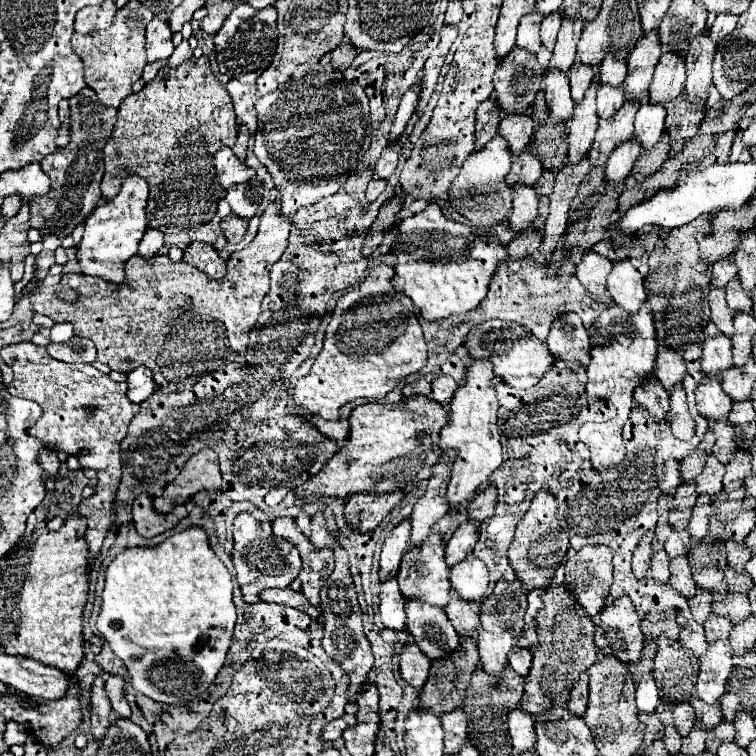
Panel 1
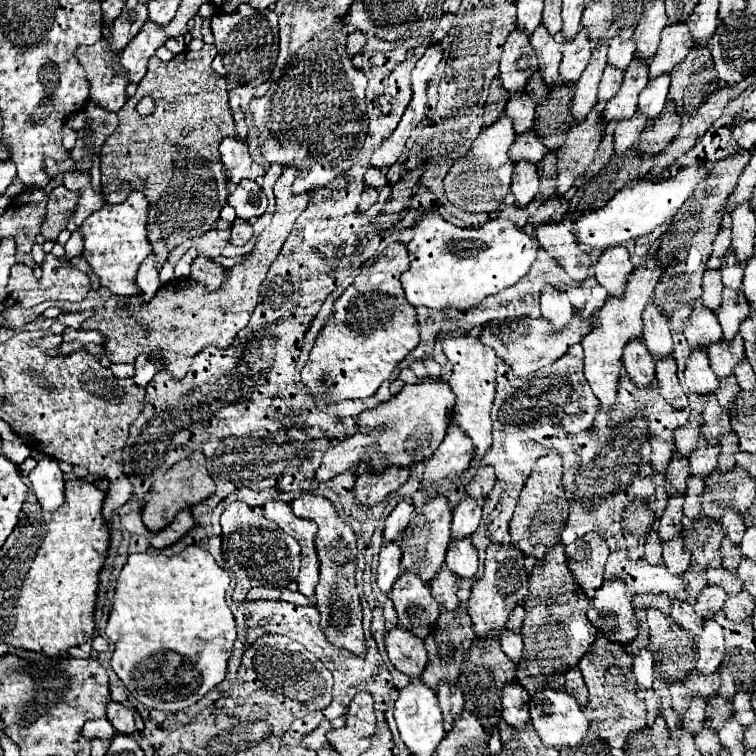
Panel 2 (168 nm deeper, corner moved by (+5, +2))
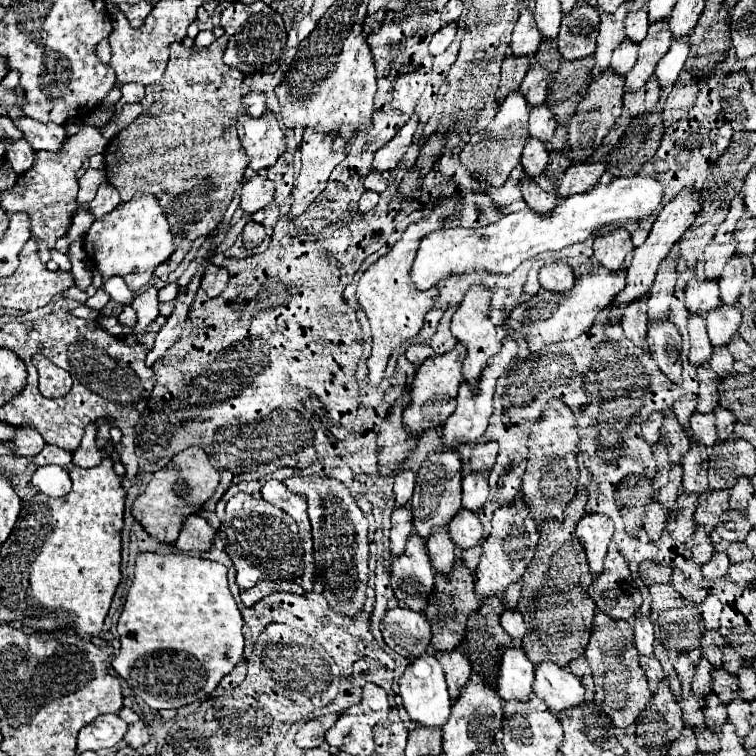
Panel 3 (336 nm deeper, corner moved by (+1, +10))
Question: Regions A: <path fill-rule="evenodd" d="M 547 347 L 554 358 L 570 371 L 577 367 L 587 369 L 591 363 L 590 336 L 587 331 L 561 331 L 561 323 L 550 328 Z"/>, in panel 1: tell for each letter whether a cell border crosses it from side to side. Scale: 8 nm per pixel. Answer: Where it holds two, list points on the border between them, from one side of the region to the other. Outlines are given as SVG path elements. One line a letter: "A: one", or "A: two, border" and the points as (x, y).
A: one

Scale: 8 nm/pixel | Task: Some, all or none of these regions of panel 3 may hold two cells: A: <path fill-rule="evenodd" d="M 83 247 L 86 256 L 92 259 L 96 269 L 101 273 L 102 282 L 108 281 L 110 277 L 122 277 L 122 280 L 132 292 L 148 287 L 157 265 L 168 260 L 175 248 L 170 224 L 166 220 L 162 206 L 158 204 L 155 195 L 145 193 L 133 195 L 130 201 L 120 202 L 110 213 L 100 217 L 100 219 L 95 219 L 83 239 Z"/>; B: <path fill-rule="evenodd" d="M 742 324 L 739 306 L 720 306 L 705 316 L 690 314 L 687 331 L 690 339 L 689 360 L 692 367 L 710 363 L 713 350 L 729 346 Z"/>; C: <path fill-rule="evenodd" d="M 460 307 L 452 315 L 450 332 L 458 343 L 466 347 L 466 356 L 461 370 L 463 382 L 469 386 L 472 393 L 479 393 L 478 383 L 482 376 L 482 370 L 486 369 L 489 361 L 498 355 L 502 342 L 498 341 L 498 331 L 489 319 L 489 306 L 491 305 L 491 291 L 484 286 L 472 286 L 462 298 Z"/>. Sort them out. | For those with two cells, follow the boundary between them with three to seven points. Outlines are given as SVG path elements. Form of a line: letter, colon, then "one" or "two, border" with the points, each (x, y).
A: one
B: two, border (705, 316), (707, 335), (710, 343), (715, 347)
C: one

